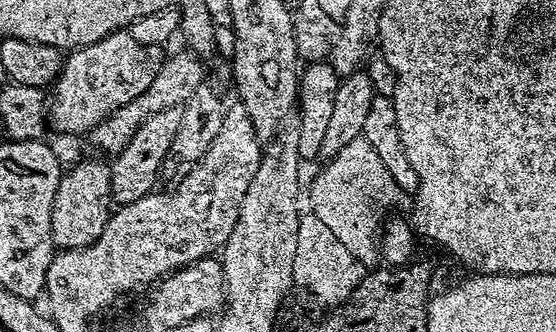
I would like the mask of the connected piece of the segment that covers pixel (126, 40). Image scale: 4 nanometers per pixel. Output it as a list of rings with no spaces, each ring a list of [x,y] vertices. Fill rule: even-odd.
[[[128,32],[109,34],[107,38],[95,38],[92,44],[69,51],[65,55],[62,71],[58,73],[58,79],[53,82],[48,94],[49,129],[51,126],[58,134],[89,135],[90,130],[96,128],[96,124],[100,124],[108,116],[112,116],[116,108],[124,108],[128,100],[136,100],[136,96],[140,96],[149,88],[162,67],[162,53],[159,47],[140,44]]]

